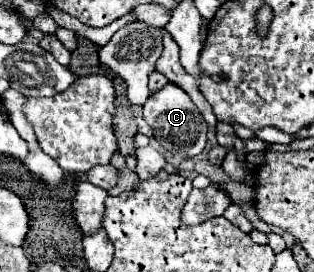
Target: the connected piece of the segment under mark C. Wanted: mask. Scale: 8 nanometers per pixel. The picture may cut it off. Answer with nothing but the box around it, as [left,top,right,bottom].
[144,83,206,159]

